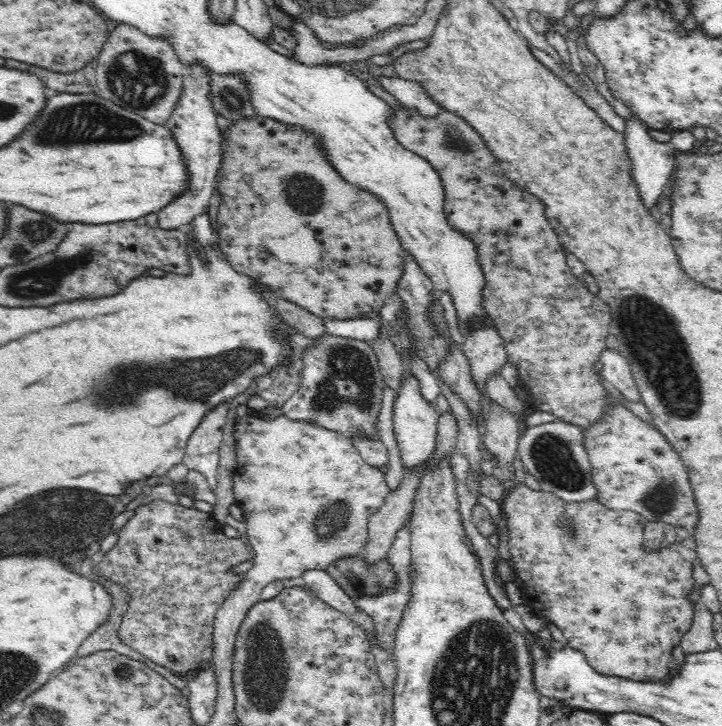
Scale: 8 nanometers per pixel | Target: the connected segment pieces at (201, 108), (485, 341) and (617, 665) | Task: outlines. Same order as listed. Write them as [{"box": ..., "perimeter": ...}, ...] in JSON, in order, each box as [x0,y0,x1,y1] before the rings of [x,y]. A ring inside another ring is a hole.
[{"box":[154,66,223,230],"perimeter":[[[191,66],[190,74],[184,76],[183,92],[176,110],[170,118],[170,130],[174,135],[182,151],[187,170],[189,184],[182,197],[176,198],[170,205],[156,212],[154,218],[165,230],[188,228],[198,216],[209,212],[212,206],[212,198],[217,191],[219,177],[222,169],[223,132],[218,124],[220,113],[214,105],[214,87],[212,87],[212,75],[214,71],[206,70],[206,67]]]},{"box":[460,326,507,389],"perimeter":[[[493,326],[476,329],[469,333],[466,341],[460,344],[462,351],[472,363],[474,381],[484,389],[486,379],[506,366],[507,352],[503,346],[503,338]]]},{"box":[492,477,697,682],"perimeter":[[[513,477],[508,482],[511,483],[511,491],[506,491],[506,496],[501,502],[504,519],[501,522],[500,530],[492,540],[496,542],[498,550],[500,550],[499,557],[507,561],[510,560],[510,568],[514,568],[513,583],[521,589],[520,600],[525,600],[526,605],[532,606],[534,612],[538,612],[538,616],[542,616],[542,620],[549,620],[550,624],[554,624],[554,632],[562,632],[562,636],[566,637],[566,644],[569,644],[569,648],[574,648],[575,651],[582,654],[596,672],[600,672],[605,676],[638,682],[662,682],[669,676],[672,669],[670,667],[674,664],[673,650],[679,646],[682,638],[690,632],[694,622],[695,605],[688,599],[688,596],[692,594],[692,590],[697,587],[692,575],[696,561],[692,541],[689,538],[678,539],[678,544],[674,544],[672,548],[662,548],[660,552],[648,552],[646,550],[646,531],[643,530],[640,523],[641,517],[636,512],[611,511],[598,500],[570,503],[558,498],[553,492],[538,491],[528,487],[526,483],[517,483],[513,481]]]}]

